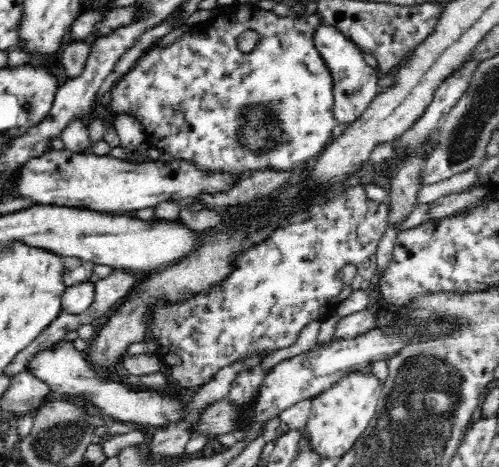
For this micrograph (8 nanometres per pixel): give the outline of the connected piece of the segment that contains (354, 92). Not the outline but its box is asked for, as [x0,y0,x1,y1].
[317,26,378,126]

